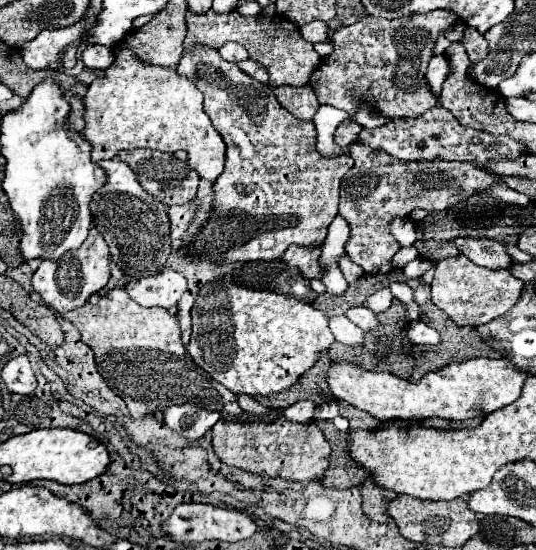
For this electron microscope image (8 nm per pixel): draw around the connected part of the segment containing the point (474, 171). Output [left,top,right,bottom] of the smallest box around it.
[339,161,497,275]

